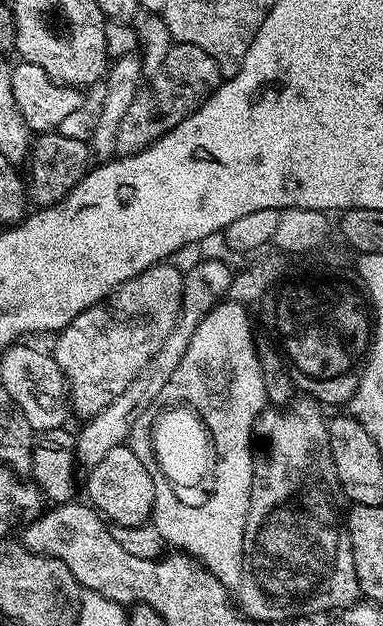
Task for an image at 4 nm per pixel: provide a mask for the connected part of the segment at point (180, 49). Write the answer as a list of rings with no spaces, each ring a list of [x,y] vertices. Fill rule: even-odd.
[[[189,43],[173,45],[170,53],[166,53],[166,61],[162,61],[162,65],[158,65],[150,77],[153,96],[148,95],[145,99],[137,97],[127,110],[118,129],[117,152],[120,155],[133,155],[146,149],[155,139],[162,138],[186,117],[193,115],[216,92],[221,82],[220,67],[210,53],[199,51]]]

